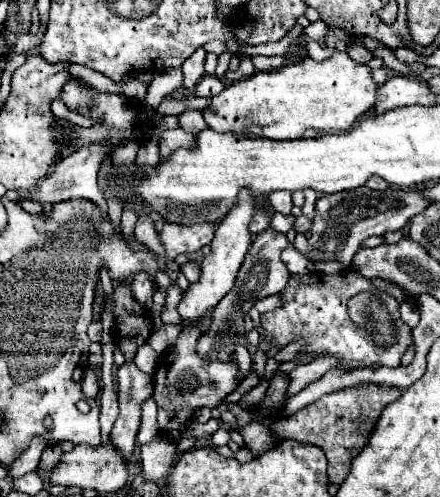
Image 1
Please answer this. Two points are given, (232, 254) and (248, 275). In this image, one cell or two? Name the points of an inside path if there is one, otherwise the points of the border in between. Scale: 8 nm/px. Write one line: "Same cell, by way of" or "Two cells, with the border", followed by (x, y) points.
Two cells, with the border (212, 312), (220, 302), (220, 299), (234, 286), (238, 271), (250, 250), (254, 236)

